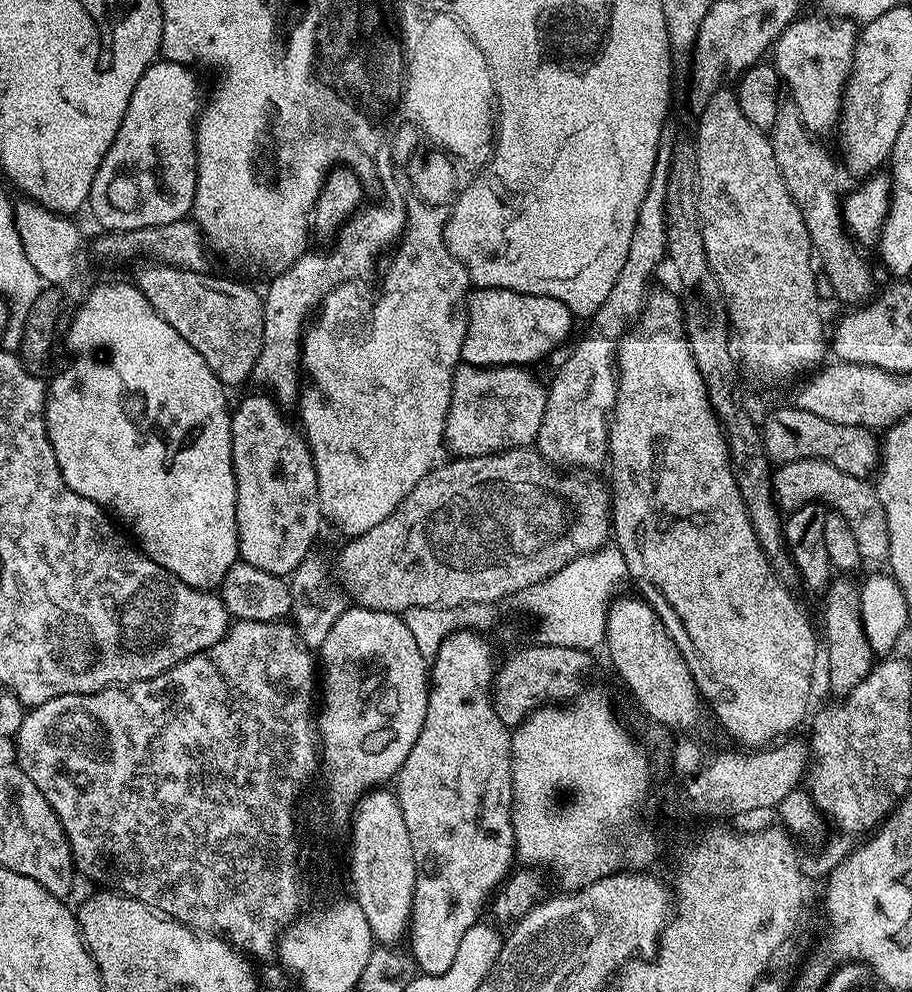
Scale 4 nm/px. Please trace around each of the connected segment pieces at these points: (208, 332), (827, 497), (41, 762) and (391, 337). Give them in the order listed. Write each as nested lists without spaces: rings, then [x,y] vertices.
[[[148,266],[145,269],[138,279],[140,293],[154,306],[154,310],[158,310],[158,314],[162,314],[162,318],[166,318],[166,322],[170,322],[170,326],[174,326],[174,330],[178,330],[178,334],[182,334],[182,338],[186,338],[186,342],[190,342],[190,346],[194,346],[194,350],[198,350],[198,354],[202,354],[202,358],[206,358],[206,366],[215,368],[216,377],[225,386],[248,380],[262,350],[264,301],[261,293],[208,272],[187,272],[163,266]]]
[[[800,460],[781,463],[772,474],[772,494],[780,492],[779,504],[804,504],[819,502],[835,510],[847,524],[847,528],[856,539],[861,557],[868,561],[872,556],[879,556],[883,561],[884,548],[864,548],[864,485],[868,480],[860,480],[845,472],[839,472],[829,460]]]
[[[236,620],[225,632],[223,638],[208,648],[206,654],[188,656],[182,663],[176,664],[165,672],[159,672],[154,678],[135,680],[132,684],[104,688],[101,692],[55,696],[52,700],[47,700],[45,704],[35,705],[31,710],[25,711],[21,730],[14,737],[16,748],[20,751],[18,766],[28,775],[30,782],[34,782],[34,786],[38,786],[38,790],[42,790],[46,802],[50,802],[50,806],[55,810],[60,825],[63,826],[65,834],[68,835],[68,844],[72,847],[75,871],[79,875],[81,872],[84,876],[93,876],[100,883],[97,885],[103,886],[105,889],[115,890],[125,896],[133,896],[135,900],[146,902],[157,912],[163,912],[164,915],[170,916],[182,924],[189,925],[193,929],[218,932],[222,928],[228,928],[227,939],[229,941],[244,940],[244,944],[248,944],[248,950],[256,948],[256,954],[268,952],[268,944],[277,944],[272,940],[272,924],[276,924],[276,892],[280,892],[280,888],[276,888],[276,852],[280,852],[280,840],[284,840],[284,832],[288,832],[288,804],[294,804],[292,792],[298,792],[296,791],[296,784],[300,784],[300,780],[304,780],[304,776],[310,776],[308,775],[308,768],[312,768],[312,736],[308,736],[308,700],[314,696],[312,668],[314,672],[313,653],[302,643],[299,634],[296,633],[295,627],[291,623]]]
[[[400,256],[400,260],[394,261],[396,268],[390,268],[392,276],[383,273],[383,277],[388,280],[388,300],[380,300],[380,308],[376,308],[376,332],[372,332],[372,352],[368,352],[368,360],[356,360],[356,364],[352,364],[352,360],[348,360],[348,364],[344,364],[344,368],[340,368],[340,372],[316,372],[316,376],[320,376],[320,384],[324,384],[324,388],[328,388],[328,396],[332,396],[332,404],[316,404],[316,408],[312,408],[312,412],[308,412],[308,424],[303,427],[304,432],[312,428],[312,438],[307,442],[316,467],[321,513],[326,517],[327,523],[329,520],[338,531],[346,532],[346,536],[350,538],[366,534],[366,530],[378,526],[376,520],[382,522],[380,516],[390,518],[390,514],[394,514],[396,510],[392,504],[398,507],[396,500],[401,503],[400,496],[406,498],[404,492],[410,494],[408,488],[414,490],[414,486],[418,482],[422,482],[426,473],[437,467],[438,462],[432,459],[432,452],[440,456],[442,445],[445,443],[444,433],[440,431],[440,416],[448,416],[444,410],[444,404],[452,405],[452,385],[448,383],[448,372],[456,373],[458,366],[453,364],[452,360],[458,364],[461,363],[462,358],[456,354],[456,344],[462,346],[464,335],[468,329],[468,321],[460,324],[460,314],[458,314],[464,304],[460,298],[460,292],[466,296],[470,292],[464,286],[464,275],[468,273],[467,268],[460,272],[460,264],[452,264],[452,260],[448,260],[448,256],[444,256],[444,260],[432,260],[432,264],[416,264],[416,260],[404,260],[404,256]]]

